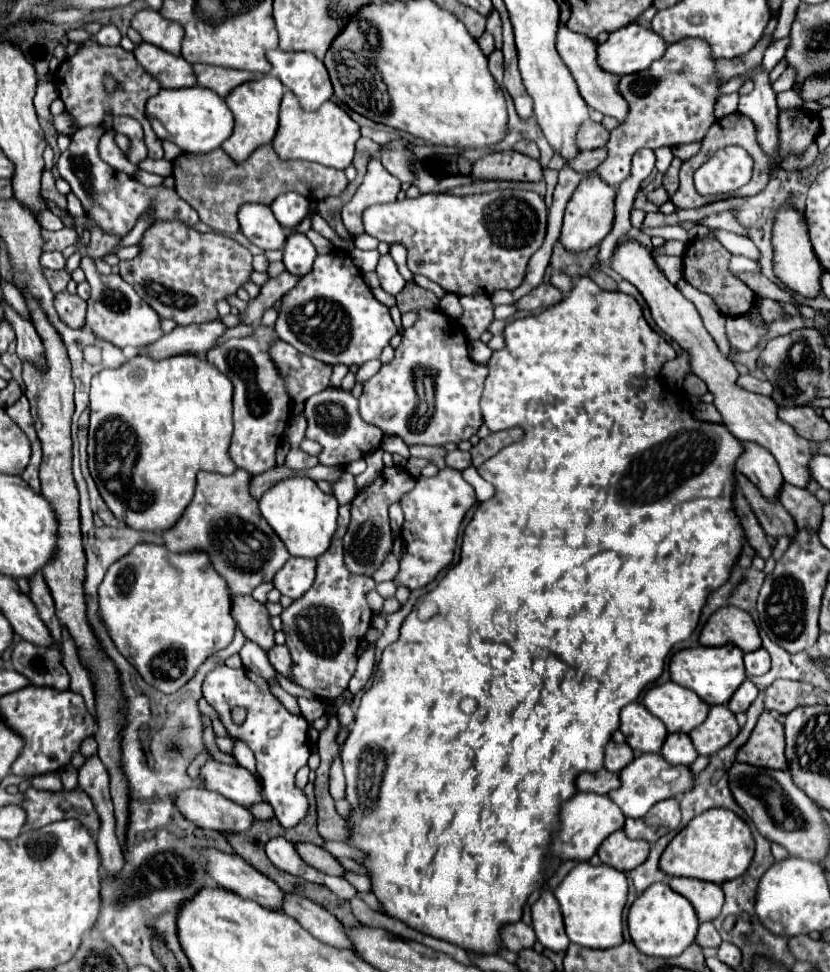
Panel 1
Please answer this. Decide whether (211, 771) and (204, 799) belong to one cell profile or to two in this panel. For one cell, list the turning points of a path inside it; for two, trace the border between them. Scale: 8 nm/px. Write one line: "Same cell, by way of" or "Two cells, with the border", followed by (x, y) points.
Two cells, with the border (200, 786), (212, 792), (218, 792), (218, 794), (229, 798), (232, 802), (247, 807)

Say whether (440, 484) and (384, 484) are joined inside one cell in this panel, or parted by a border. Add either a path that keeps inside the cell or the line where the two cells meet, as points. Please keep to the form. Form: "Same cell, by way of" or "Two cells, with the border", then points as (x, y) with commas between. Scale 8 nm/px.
Two cells, with the border (400, 501), (402, 499), (402, 496), (405, 496), (408, 492), (410, 492), (410, 490), (413, 490), (415, 488), (417, 479)

